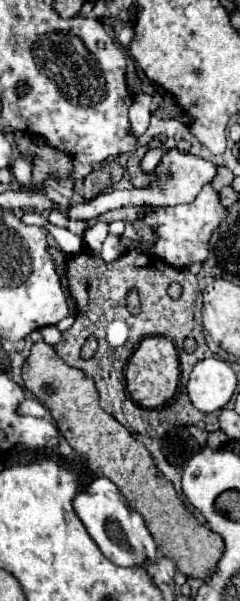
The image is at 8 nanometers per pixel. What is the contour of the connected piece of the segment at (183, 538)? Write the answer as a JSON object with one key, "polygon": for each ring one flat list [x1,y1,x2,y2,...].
{"polygon":[[37,341,33,343,31,355,23,365,23,381,25,387,51,411,59,433,79,455,87,459,89,469,97,477,111,479,127,503,143,515,149,533,153,535,157,547,161,547,161,555,171,559,187,577,203,581,211,577,223,555,221,535,213,533,193,517,183,497,179,497,173,489,173,483,165,477,159,477,159,471,145,445,101,409,93,379,87,377,81,369,69,367,51,345]]}

